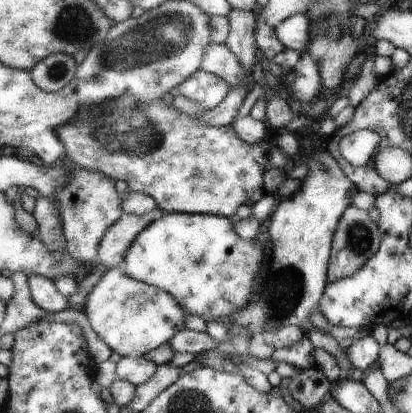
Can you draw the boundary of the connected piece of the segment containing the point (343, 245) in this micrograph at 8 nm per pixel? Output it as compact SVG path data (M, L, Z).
M356 206L348 209L334 235L329 281L351 277L377 253L380 243L378 223L371 219L368 211Z

